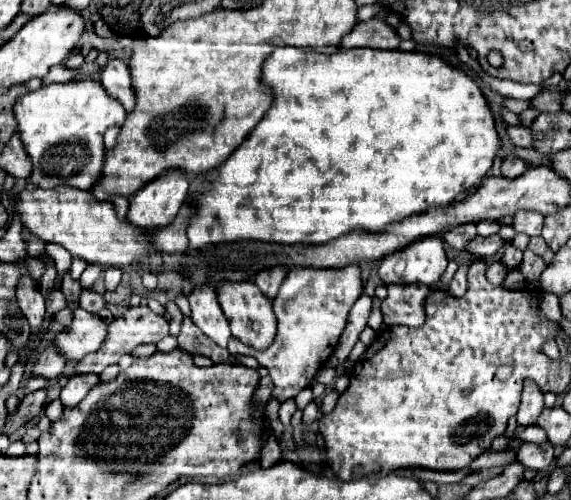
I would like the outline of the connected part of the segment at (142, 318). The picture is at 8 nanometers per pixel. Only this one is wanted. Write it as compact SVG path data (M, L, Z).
M135 306L135 308L129 308L125 312L125 316L117 316L111 324L109 324L109 334L103 342L103 346L95 352L95 354L89 354L87 358L79 360L77 364L77 372L81 374L101 374L109 364L117 364L119 358L125 354L125 352L133 352L135 346L139 344L157 344L159 340L163 340L165 336L169 334L169 322L167 318L151 312L147 306Z

